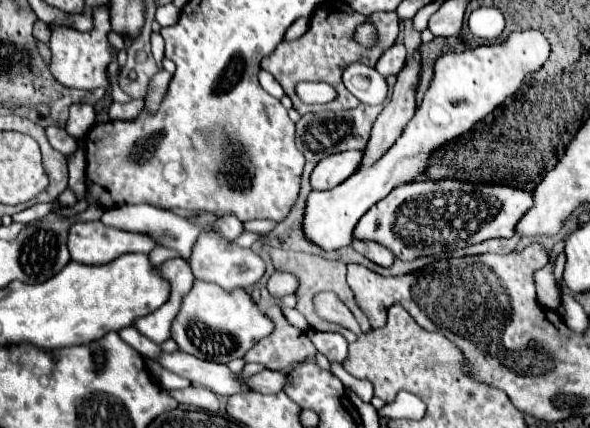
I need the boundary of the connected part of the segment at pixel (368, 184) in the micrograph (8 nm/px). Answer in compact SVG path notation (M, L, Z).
M536 29L514 31L502 43L478 45L478 47L466 49L462 53L446 53L446 55L440 55L436 59L436 63L434 63L434 77L430 81L430 87L426 89L426 93L422 97L422 103L418 105L414 117L406 123L406 127L404 127L402 135L398 137L398 141L374 165L370 165L366 169L360 169L358 173L354 173L350 179L346 179L338 187L328 189L328 191L312 191L308 195L306 215L304 215L304 233L306 233L306 237L310 241L314 241L316 245L320 245L322 249L328 249L328 251L334 251L334 249L340 249L340 247L350 245L352 243L354 225L360 221L360 217L372 205L376 205L392 189L402 187L402 185L408 185L414 179L418 179L428 169L432 155L440 147L444 147L446 143L462 137L464 133L472 131L472 127L476 123L484 121L484 117L488 117L496 107L500 107L506 97L512 97L522 85L526 85L530 81L530 77L534 73L538 73L542 69L542 65L546 63L548 55L550 55L550 43Z

